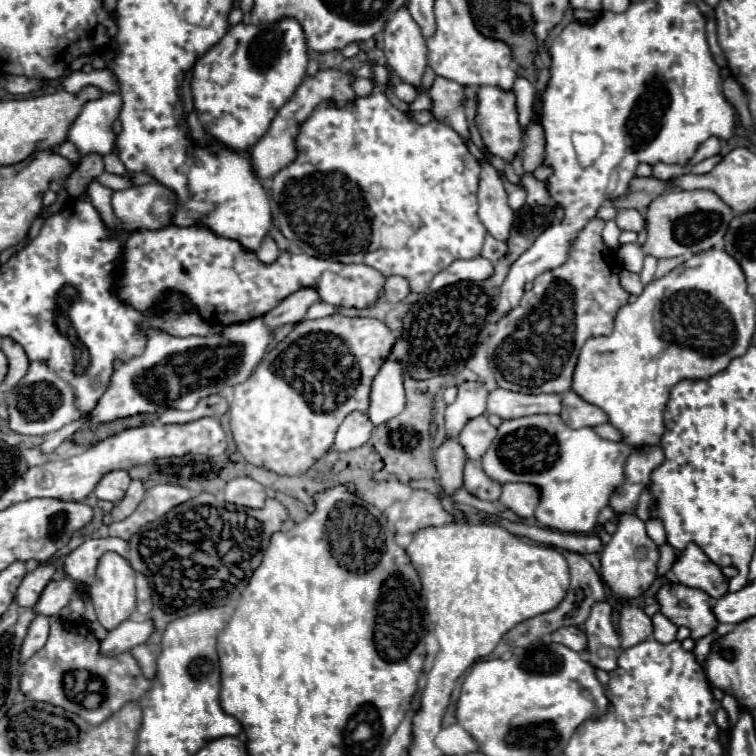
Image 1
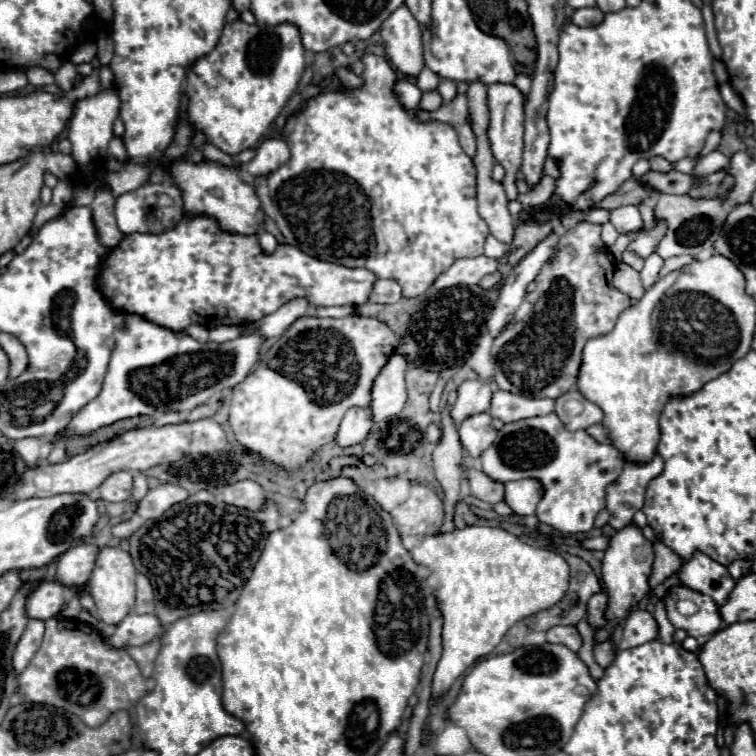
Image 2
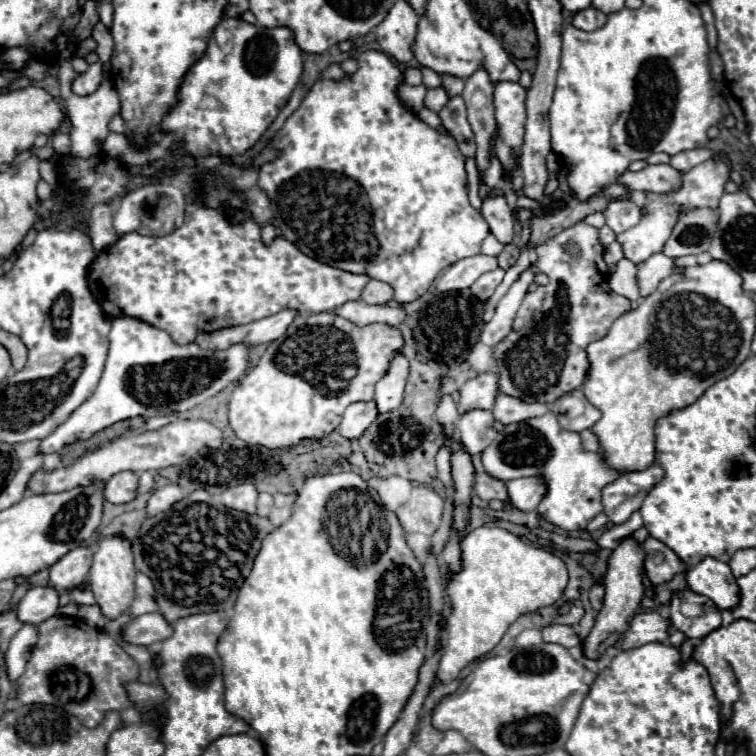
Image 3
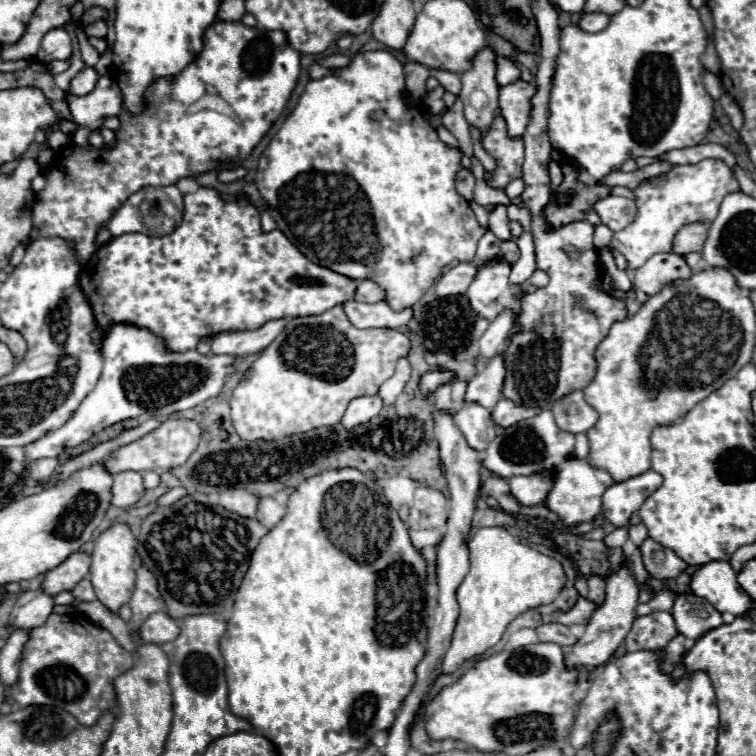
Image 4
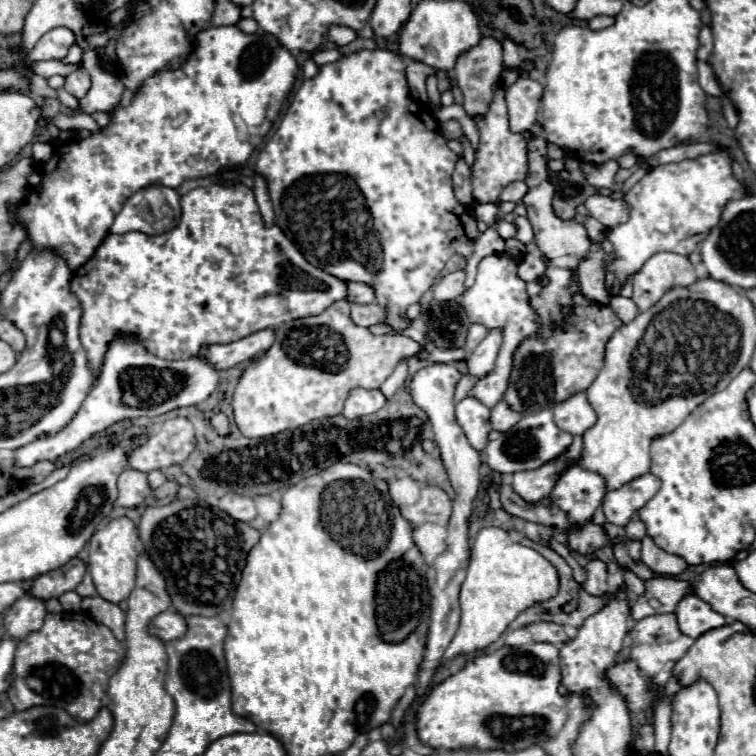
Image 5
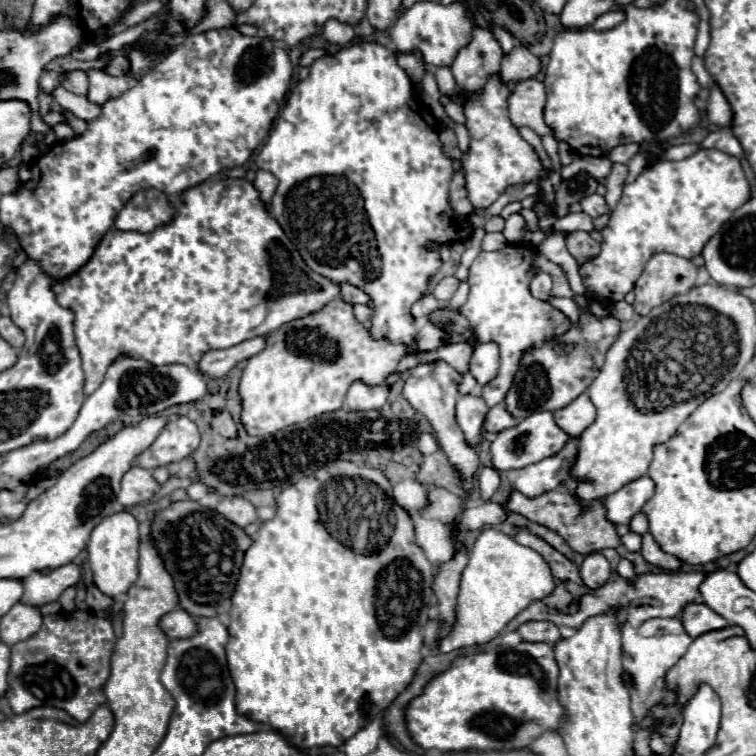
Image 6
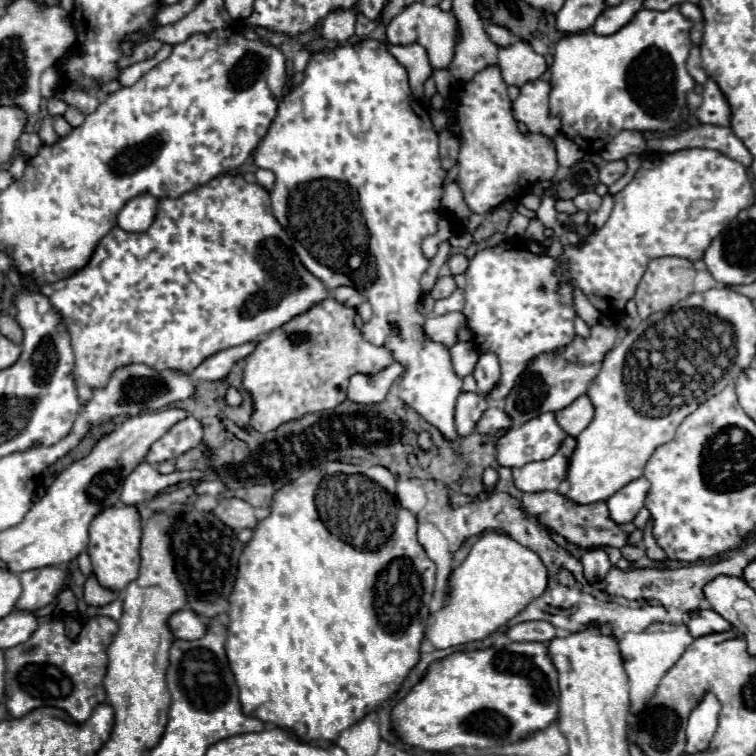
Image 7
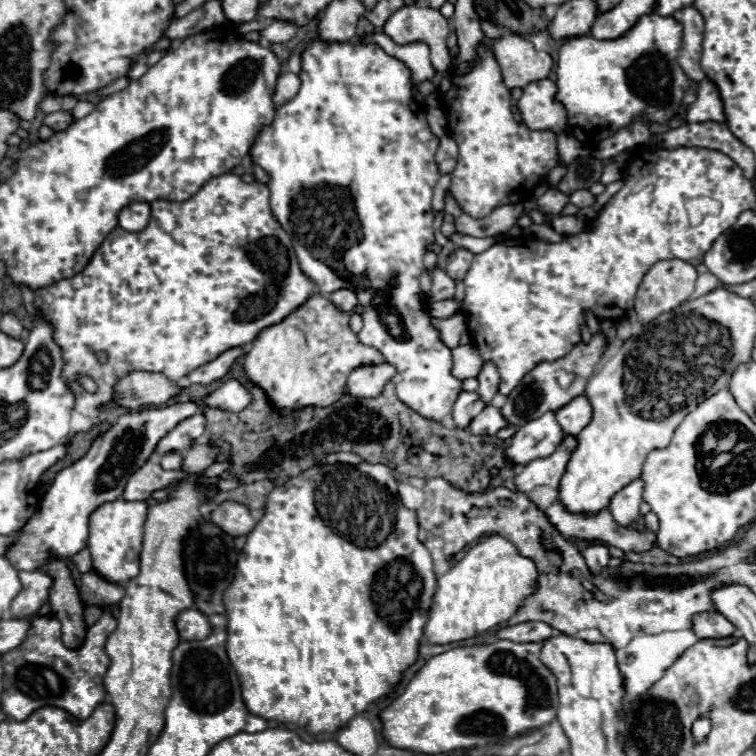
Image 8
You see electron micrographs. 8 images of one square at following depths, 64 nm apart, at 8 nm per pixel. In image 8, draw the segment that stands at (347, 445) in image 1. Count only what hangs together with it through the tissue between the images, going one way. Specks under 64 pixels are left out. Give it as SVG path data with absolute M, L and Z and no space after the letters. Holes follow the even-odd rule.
M366 364L354 368L348 376L348 392L356 398L374 398L382 392L384 384L394 378L396 370L390 364Z

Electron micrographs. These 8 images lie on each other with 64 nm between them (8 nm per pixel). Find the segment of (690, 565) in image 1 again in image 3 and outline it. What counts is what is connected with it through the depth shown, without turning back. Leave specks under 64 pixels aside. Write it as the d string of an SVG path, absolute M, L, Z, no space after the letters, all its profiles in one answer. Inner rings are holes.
M704 558L696 566L692 566L686 574L688 588L700 596L710 598L718 610L732 610L736 604L740 604L740 588L736 588L736 578L732 576L732 570L726 562L720 562L716 558Z

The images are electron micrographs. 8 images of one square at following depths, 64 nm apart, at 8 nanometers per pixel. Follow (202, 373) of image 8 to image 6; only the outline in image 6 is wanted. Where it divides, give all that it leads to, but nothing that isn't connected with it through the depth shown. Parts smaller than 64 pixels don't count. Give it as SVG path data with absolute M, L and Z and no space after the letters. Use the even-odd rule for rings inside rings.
M256 336L252 340L244 340L236 346L224 348L224 350L210 350L202 356L198 364L198 372L204 372L208 378L222 378L226 376L238 362L248 360L250 356L262 352L266 346L266 338Z

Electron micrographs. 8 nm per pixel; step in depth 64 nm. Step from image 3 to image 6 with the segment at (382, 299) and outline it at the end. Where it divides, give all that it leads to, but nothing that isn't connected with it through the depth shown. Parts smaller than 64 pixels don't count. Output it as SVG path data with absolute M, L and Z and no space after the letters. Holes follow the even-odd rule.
M340 284L340 296L348 304L366 304L370 300L360 288L350 286L350 284Z

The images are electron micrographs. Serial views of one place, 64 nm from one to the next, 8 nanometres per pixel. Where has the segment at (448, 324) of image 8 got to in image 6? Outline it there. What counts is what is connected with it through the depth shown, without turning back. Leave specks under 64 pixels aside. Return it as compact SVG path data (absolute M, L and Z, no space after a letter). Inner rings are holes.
M336 298L336 300L328 302L320 312L292 320L292 322L280 326L278 330L270 332L266 336L266 348L246 362L244 374L240 378L240 396L242 396L242 406L244 406L242 424L244 424L246 432L252 436L268 436L290 424L300 424L318 414L334 412L344 406L346 392L354 380L362 380L364 384L376 386L376 384L384 382L388 374L392 374L396 370L400 358L404 358L406 354L420 350L420 348L434 350L434 348L446 344L448 338L450 338L450 334L444 328L428 322L424 326L422 338L418 340L416 348L394 346L388 340L372 340L368 330L364 328L364 324L360 324L354 318L352 304Z

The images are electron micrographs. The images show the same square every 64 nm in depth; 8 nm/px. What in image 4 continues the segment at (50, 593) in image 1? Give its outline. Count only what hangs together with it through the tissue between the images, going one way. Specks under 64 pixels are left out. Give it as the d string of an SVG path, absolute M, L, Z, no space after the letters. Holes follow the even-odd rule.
M42 590L22 592L12 608L8 624L14 630L26 630L26 632L38 628L52 614L52 606L54 606L54 598L44 594Z

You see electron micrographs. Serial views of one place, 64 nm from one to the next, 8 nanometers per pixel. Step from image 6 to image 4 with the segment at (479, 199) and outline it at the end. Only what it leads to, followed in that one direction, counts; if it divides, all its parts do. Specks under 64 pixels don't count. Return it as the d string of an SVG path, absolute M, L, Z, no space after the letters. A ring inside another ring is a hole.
M496 110L490 128L482 136L482 146L496 160L494 172L484 172L484 180L488 186L504 188L510 180L522 176L524 142L520 138L508 136L500 110Z

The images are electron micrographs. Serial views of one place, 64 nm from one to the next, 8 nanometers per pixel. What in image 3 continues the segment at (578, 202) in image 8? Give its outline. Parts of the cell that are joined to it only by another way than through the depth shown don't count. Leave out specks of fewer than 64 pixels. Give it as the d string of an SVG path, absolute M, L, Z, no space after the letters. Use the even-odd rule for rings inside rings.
M610 200L602 212L606 224L616 232L624 232L640 222L640 208L632 200Z

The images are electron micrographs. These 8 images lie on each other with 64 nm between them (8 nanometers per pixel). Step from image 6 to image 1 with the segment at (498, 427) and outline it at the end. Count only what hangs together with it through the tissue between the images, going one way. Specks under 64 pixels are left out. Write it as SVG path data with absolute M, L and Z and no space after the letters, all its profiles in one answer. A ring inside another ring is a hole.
M496 388L488 396L488 414L512 420L532 414L560 414L562 398L558 394L520 394Z

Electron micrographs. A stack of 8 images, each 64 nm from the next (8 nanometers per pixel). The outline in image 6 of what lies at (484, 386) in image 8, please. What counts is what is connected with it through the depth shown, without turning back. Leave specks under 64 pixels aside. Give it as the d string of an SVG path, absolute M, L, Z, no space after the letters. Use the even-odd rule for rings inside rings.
M494 342L480 344L474 348L472 362L470 362L470 374L478 380L480 386L488 384L490 380L496 378L498 372L498 346Z

